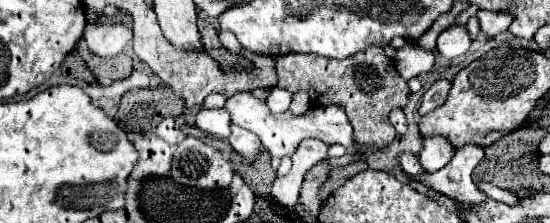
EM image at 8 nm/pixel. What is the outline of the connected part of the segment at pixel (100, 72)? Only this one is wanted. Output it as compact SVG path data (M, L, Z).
M116 55L112 59L88 57L86 65L102 85L112 85L116 79L126 79L132 73L132 59L128 55Z

